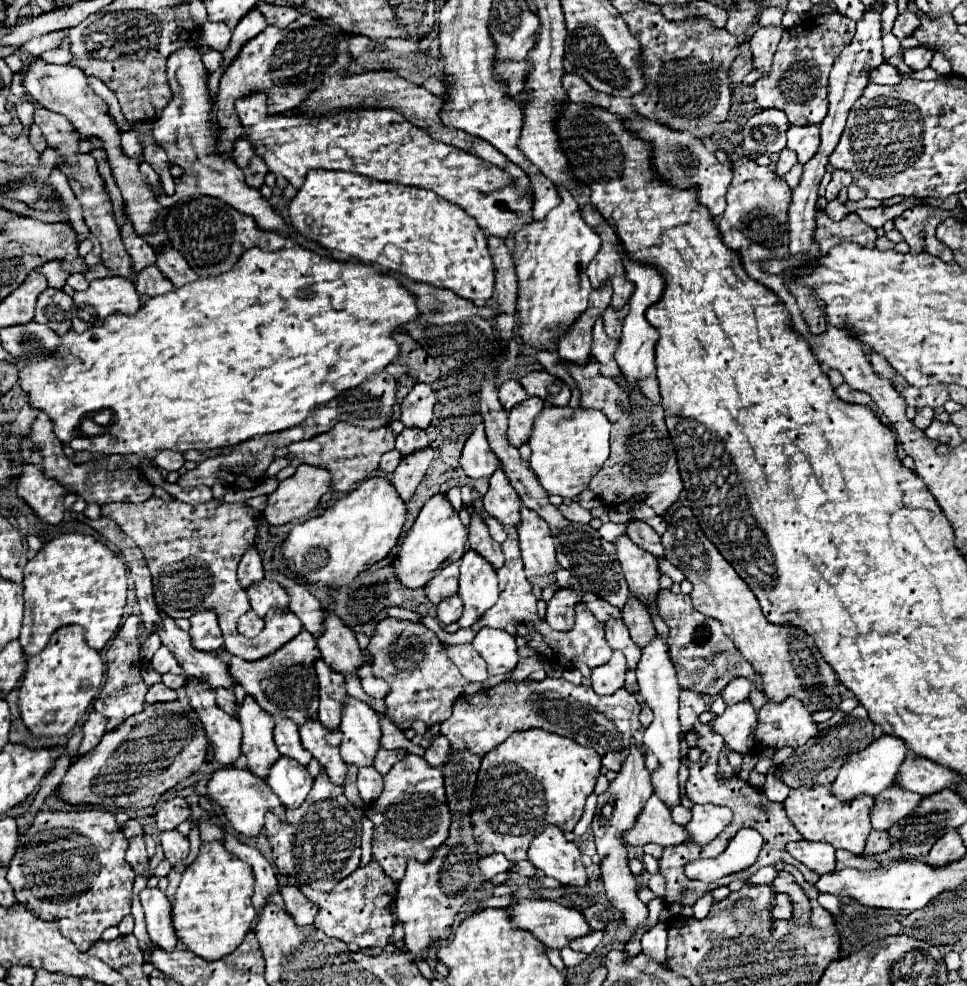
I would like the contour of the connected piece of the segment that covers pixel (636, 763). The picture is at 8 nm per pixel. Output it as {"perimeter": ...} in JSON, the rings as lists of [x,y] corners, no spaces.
{"perimeter":[[[630,741],[630,753],[624,759],[620,773],[616,773],[616,777],[610,781],[608,789],[602,795],[598,795],[598,807],[594,813],[594,821],[590,825],[594,831],[594,843],[596,843],[598,855],[602,859],[600,869],[602,869],[602,879],[606,885],[608,901],[612,901],[612,905],[622,911],[622,915],[630,927],[644,929],[644,931],[646,931],[648,907],[636,895],[636,881],[628,867],[622,833],[634,825],[638,813],[642,811],[642,807],[650,799],[650,795],[652,795],[652,783],[650,783],[650,773],[644,767],[644,751],[636,745],[636,741]]]}

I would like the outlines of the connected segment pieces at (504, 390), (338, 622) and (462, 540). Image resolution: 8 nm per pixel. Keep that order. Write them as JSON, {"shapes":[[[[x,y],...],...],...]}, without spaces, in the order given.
{"shapes":[[[[508,379],[500,385],[498,389],[500,393],[500,403],[504,409],[512,409],[514,405],[518,405],[520,401],[524,401],[524,397],[528,397],[528,393],[524,391],[524,387],[520,385],[520,381],[516,379]]],[[[326,611],[322,621],[322,633],[320,637],[316,637],[316,643],[324,663],[330,669],[340,673],[354,673],[360,665],[360,647],[354,631],[344,625],[344,621],[334,613]]],[[[438,493],[438,495],[430,497],[424,503],[424,507],[420,509],[414,525],[410,527],[410,531],[404,537],[404,543],[396,555],[394,567],[396,567],[396,575],[398,575],[400,583],[410,589],[424,587],[444,563],[460,559],[460,555],[466,551],[466,537],[468,537],[468,529],[462,525],[458,511],[450,505],[446,495]]]]}

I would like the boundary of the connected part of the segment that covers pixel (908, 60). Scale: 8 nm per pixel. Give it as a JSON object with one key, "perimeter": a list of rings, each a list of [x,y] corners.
{"perimeter":[[[914,47],[914,49],[904,51],[904,63],[916,71],[926,69],[930,65],[932,57],[934,57],[934,51],[928,47]]]}

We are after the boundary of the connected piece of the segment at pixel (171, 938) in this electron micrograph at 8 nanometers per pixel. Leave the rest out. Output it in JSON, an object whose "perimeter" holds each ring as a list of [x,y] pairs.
{"perimeter":[[[158,887],[142,889],[140,901],[144,907],[150,939],[158,947],[172,951],[176,947],[176,931],[172,925],[172,903]]]}

